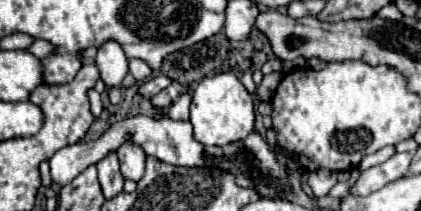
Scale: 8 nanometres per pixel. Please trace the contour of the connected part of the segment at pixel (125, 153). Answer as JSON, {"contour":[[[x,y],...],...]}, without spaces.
{"contour":[[[126,135],[126,141],[122,143],[122,147],[118,147],[118,157],[120,157],[120,171],[124,179],[132,179],[132,181],[142,179],[146,153],[130,141],[130,135]]]}

